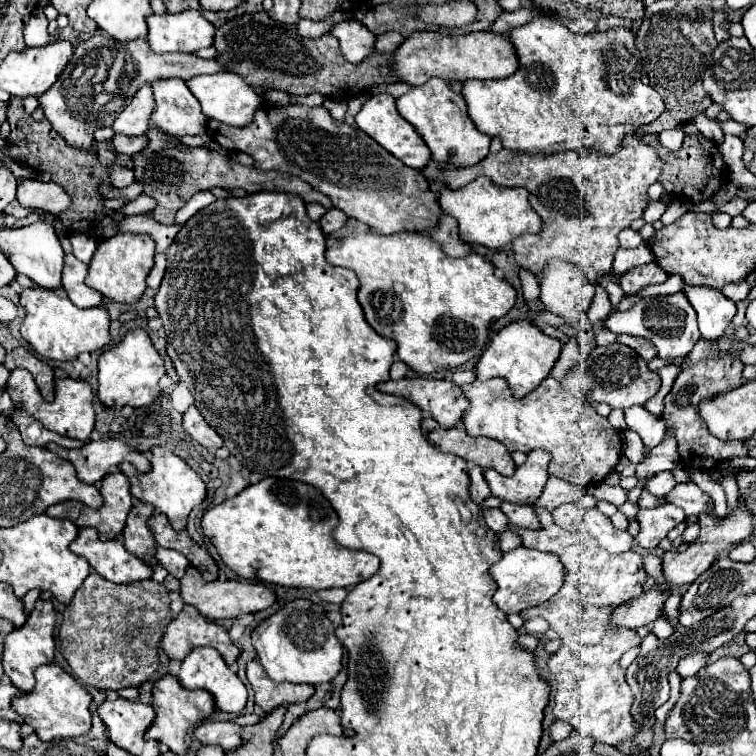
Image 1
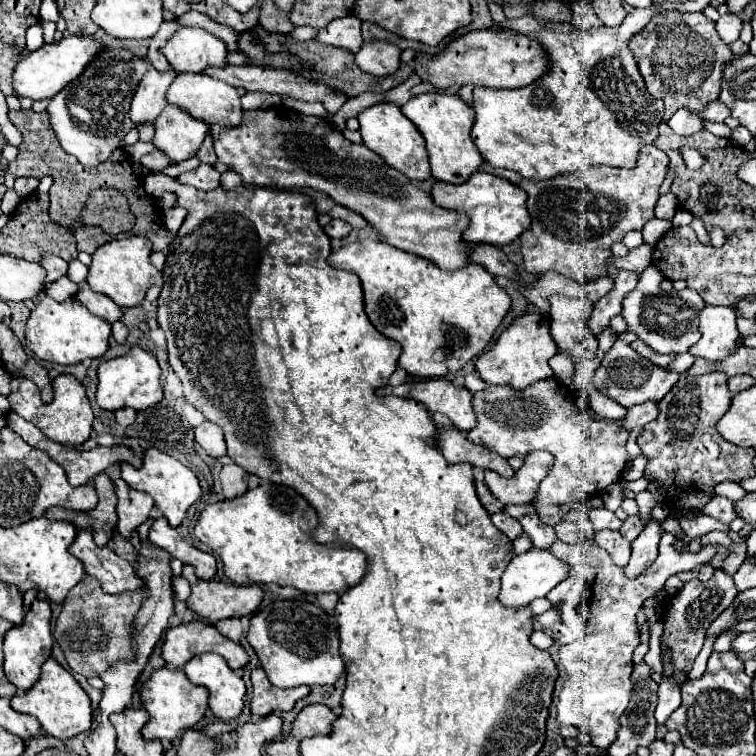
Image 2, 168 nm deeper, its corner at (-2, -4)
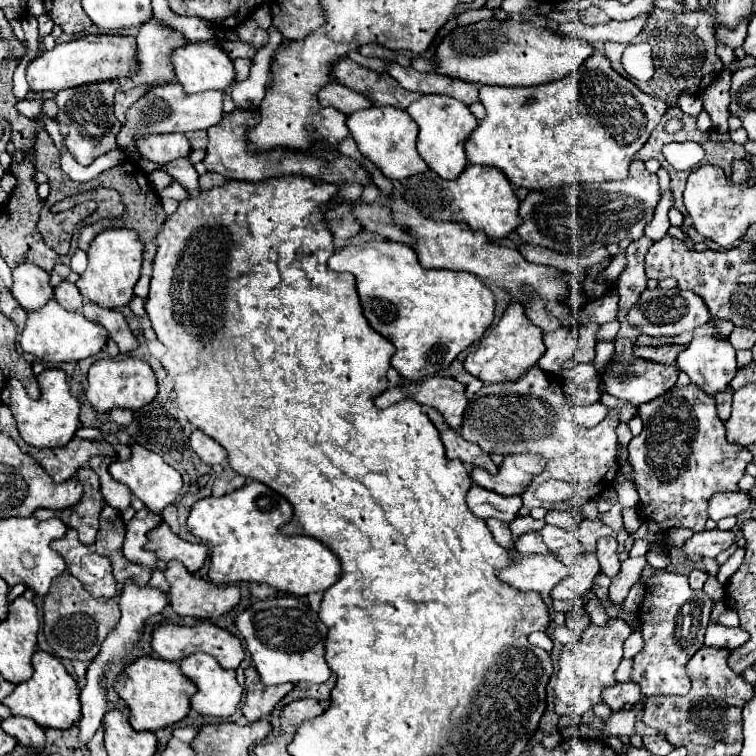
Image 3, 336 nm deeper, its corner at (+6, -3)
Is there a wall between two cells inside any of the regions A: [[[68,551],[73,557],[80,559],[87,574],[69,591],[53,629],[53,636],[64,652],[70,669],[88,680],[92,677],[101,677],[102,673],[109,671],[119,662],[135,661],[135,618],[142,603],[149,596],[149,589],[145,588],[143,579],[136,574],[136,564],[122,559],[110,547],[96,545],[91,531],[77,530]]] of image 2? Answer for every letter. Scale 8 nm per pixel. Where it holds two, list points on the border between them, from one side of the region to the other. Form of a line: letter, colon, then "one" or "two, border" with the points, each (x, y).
A: two, border (86, 574), (93, 576), (100, 586), (109, 593), (116, 594), (124, 590), (144, 588)

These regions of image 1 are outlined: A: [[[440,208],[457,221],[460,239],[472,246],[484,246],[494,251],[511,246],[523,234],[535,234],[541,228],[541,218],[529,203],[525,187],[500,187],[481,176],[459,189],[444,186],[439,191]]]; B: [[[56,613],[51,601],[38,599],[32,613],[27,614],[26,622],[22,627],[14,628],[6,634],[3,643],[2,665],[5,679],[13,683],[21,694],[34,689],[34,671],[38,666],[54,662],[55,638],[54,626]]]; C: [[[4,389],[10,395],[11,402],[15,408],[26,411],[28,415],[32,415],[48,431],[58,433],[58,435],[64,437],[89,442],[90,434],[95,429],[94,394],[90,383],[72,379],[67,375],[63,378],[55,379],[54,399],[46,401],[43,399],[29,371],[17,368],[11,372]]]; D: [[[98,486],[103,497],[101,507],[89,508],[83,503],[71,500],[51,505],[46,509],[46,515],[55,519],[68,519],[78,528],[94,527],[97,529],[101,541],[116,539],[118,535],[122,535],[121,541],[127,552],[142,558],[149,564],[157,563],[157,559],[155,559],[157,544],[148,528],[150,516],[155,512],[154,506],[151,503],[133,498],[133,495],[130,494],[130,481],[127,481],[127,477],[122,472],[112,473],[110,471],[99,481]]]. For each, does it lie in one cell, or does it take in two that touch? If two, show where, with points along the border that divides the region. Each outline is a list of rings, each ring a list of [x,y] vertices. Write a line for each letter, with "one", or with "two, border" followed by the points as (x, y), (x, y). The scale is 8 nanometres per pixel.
A: one
B: one
C: one
D: two, border (133, 498), (126, 516), (121, 534)

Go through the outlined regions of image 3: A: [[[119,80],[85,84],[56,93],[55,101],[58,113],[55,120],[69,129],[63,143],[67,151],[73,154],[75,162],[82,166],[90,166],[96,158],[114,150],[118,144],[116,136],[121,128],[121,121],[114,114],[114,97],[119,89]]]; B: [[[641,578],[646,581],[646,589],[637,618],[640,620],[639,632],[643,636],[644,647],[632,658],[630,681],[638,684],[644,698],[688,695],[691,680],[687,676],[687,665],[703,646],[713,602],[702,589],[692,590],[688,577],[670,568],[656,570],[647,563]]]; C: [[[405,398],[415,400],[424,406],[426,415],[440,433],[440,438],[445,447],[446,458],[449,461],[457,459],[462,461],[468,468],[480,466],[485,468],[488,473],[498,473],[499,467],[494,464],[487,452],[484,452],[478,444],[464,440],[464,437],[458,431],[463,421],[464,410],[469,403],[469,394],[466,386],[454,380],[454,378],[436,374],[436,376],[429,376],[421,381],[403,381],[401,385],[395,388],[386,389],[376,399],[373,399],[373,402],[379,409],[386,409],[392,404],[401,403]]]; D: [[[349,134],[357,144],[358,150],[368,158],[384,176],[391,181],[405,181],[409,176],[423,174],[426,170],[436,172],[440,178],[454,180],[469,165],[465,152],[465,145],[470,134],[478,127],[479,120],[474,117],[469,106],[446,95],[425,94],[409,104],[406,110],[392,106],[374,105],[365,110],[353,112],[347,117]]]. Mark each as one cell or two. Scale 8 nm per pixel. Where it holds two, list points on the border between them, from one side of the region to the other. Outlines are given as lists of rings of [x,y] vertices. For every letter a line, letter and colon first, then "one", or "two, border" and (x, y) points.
A: one
B: one
C: two, border (425, 408), (427, 406), (436, 408), (441, 413), (443, 419), (453, 429), (457, 430)
D: two, border (406, 110), (418, 128), (416, 138), (417, 153), (429, 169)

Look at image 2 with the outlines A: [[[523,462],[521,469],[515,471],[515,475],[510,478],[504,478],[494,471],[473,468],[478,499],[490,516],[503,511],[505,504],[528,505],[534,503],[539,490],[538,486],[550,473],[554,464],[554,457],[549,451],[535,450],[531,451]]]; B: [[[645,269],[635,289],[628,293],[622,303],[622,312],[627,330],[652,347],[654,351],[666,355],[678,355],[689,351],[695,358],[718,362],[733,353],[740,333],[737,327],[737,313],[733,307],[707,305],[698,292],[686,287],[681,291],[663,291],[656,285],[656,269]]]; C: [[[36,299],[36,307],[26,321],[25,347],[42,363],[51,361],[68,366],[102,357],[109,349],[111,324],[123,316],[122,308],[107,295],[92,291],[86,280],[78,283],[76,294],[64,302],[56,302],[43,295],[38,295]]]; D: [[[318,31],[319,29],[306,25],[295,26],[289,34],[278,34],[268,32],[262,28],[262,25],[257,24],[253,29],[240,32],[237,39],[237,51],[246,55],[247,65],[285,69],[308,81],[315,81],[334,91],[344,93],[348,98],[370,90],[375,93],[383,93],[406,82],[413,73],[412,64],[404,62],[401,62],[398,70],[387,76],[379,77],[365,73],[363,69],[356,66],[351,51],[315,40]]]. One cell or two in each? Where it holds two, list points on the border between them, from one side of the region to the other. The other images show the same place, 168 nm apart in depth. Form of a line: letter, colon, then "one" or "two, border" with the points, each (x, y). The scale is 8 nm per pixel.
A: two, border (485, 470), (483, 483), (504, 504)
B: two, border (706, 303), (698, 314), (697, 329), (700, 337), (689, 350)
C: two, border (73, 295), (89, 310), (97, 316), (101, 316), (110, 324)
D: two, border (289, 34), (290, 37), (301, 41), (314, 40)

